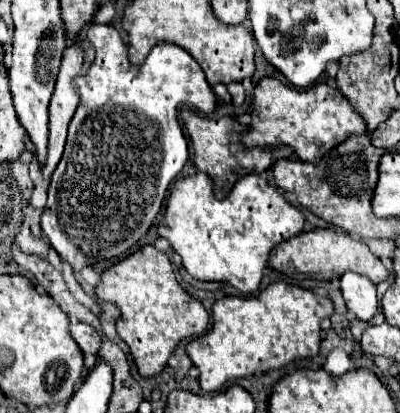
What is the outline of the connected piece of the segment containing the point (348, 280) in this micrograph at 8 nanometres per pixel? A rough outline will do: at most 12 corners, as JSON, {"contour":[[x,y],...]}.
{"contour":[[347,271],[341,293],[361,321],[377,311],[375,283]]}

